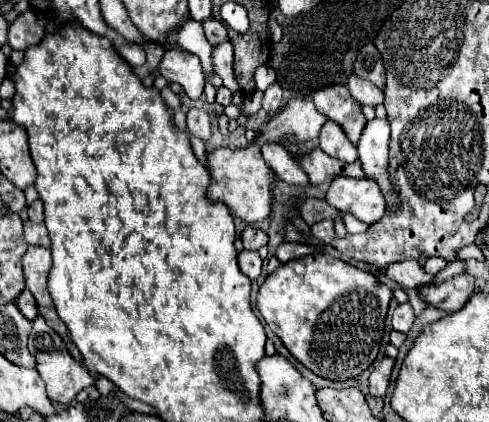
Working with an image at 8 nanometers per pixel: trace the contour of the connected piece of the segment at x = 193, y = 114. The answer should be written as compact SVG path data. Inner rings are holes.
M192 108L188 112L188 118L186 118L186 124L188 124L188 132L196 138L200 138L202 142L208 142L210 136L212 136L212 124L210 124L210 116L206 110L198 110L198 108Z

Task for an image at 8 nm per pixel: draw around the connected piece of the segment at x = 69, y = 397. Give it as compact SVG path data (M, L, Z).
M38 316L32 322L32 332L30 332L30 338L28 338L28 350L36 358L36 370L38 370L40 378L44 380L46 394L52 402L70 404L78 396L78 392L82 392L84 388L88 388L96 382L96 378L82 364L72 360L64 342L60 340L60 336L56 336L56 332L52 328L48 328L48 324L44 322L42 316Z

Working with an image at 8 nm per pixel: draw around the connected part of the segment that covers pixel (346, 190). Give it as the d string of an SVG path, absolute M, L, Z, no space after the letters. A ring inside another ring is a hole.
M334 178L326 200L340 212L348 212L366 224L378 222L386 212L386 200L380 186L368 178Z

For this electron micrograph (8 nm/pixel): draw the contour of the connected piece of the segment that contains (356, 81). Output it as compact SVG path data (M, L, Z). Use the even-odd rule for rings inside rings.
M350 76L348 78L348 90L352 94L352 98L362 104L362 106L380 106L384 102L384 94L380 88L376 88L372 82L368 80L360 80L358 76Z

